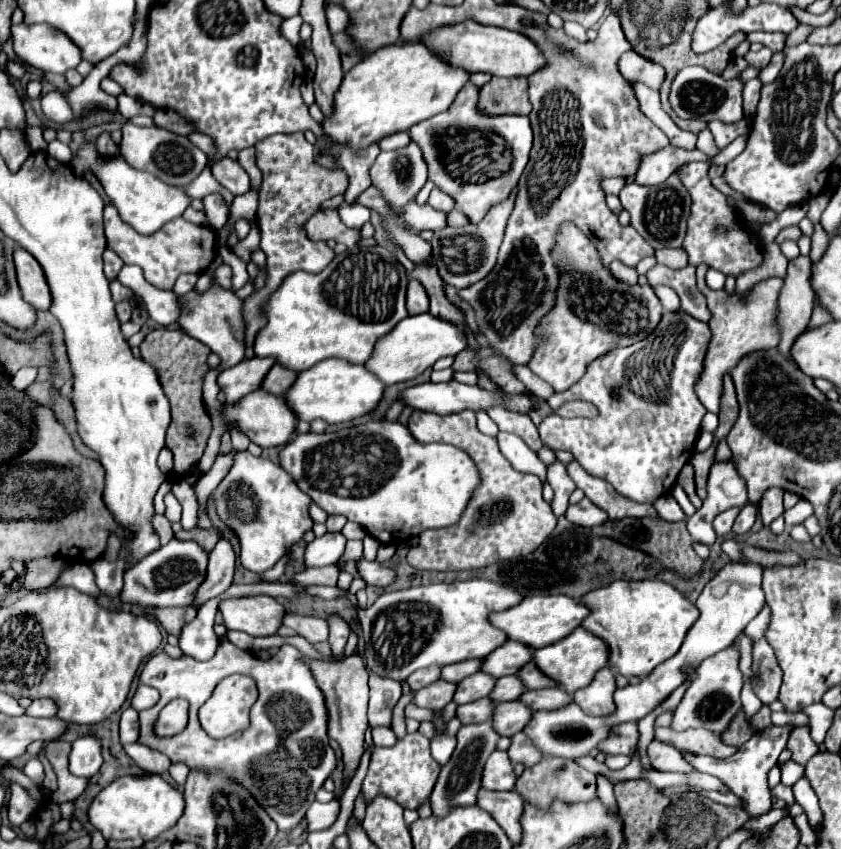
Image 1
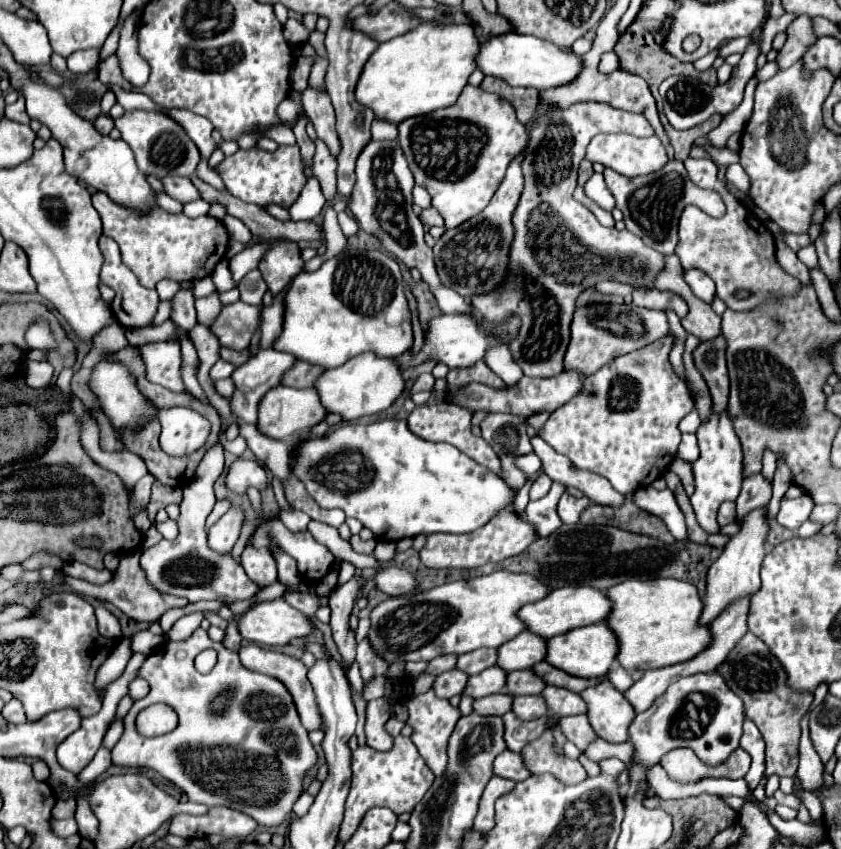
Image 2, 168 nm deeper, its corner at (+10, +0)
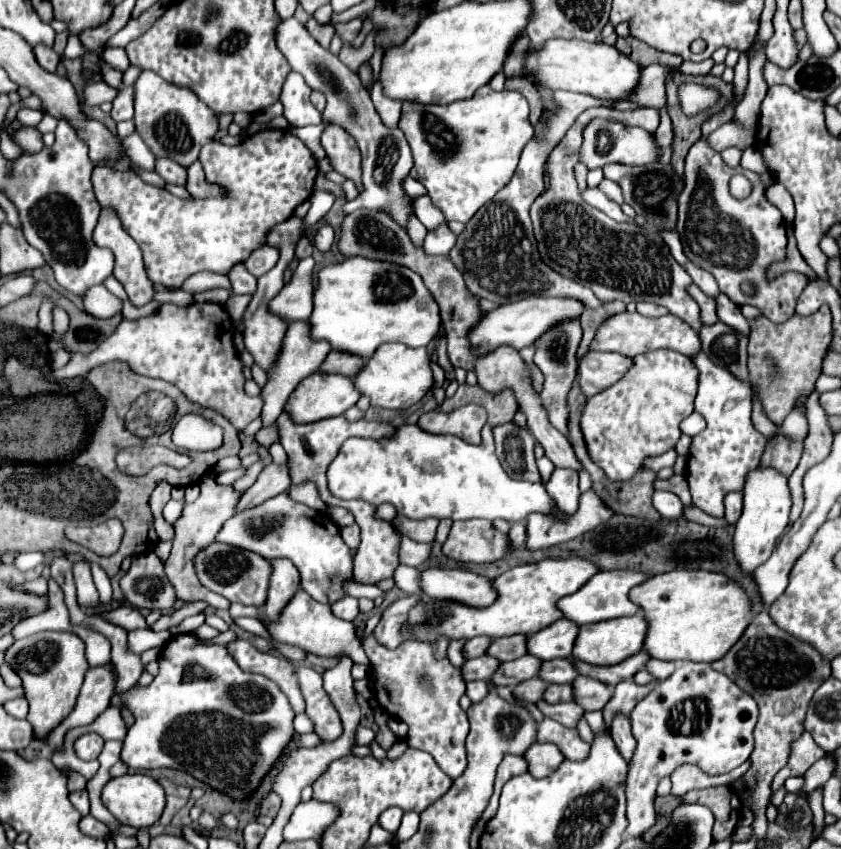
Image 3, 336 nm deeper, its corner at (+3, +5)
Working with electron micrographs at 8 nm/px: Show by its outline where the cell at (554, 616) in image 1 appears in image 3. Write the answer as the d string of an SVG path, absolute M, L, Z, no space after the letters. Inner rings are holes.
M630 569L600 571L580 591L576 591L574 595L568 595L568 597L560 599L558 607L562 609L564 617L572 619L578 625L600 623L600 621L608 621L608 619L616 619L616 617L624 617L624 615L634 615L634 613L638 613L640 607L634 601L630 601L628 593L630 593L632 587L642 585L646 579L648 579L646 573L630 571Z

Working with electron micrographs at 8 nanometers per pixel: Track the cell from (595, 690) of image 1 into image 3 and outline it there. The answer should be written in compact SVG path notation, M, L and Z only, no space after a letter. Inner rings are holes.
M614 717L612 721L612 739L620 751L620 755L630 763L632 761L632 755L634 755L634 749L636 749L636 739L630 731L630 719L628 717Z

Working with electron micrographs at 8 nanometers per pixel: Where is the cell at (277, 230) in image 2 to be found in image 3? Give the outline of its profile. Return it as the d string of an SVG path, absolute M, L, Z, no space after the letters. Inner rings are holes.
M194 161L186 171L188 171L186 189L188 189L188 193L192 197L206 197L206 195L218 195L220 193L220 189L216 185L206 183L206 177L204 177L200 161Z

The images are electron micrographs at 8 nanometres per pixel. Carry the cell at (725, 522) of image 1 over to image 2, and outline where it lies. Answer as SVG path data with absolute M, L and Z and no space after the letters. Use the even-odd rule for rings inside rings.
M723 502L719 506L719 512L717 512L719 526L725 526L725 524L729 524L733 520L735 520L735 502Z

